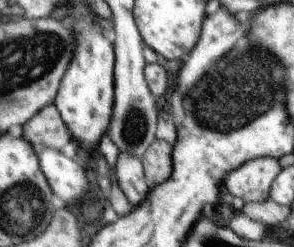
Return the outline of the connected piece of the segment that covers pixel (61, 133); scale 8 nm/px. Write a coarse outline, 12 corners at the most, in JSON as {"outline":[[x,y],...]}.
{"outline":[[50,104],[23,125],[33,146],[59,148],[71,140],[58,107]]}

